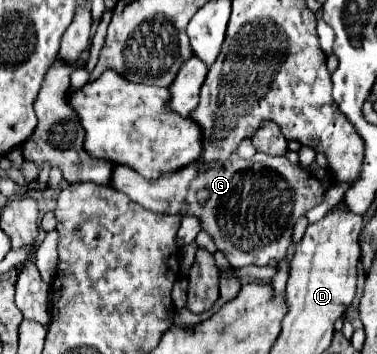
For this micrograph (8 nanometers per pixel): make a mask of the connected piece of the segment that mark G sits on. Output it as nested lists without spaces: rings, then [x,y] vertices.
[[[255,153],[251,159],[241,159],[239,155],[231,155],[225,161],[197,161],[177,173],[167,173],[161,181],[147,181],[137,171],[115,165],[111,187],[129,195],[135,203],[143,205],[155,213],[171,213],[171,215],[193,215],[201,221],[201,229],[207,231],[217,249],[227,257],[227,261],[239,269],[247,265],[267,265],[271,259],[281,261],[291,243],[291,233],[295,221],[323,201],[327,189],[333,185],[333,177],[327,169],[317,167],[315,163],[309,167],[291,165],[285,155],[269,157],[267,153]]]

